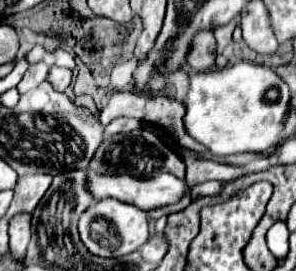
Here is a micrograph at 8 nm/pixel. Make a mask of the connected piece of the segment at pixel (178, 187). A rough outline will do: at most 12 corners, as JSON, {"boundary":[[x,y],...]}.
{"boundary":[[88,174],[96,198],[140,210],[174,204],[188,190],[172,174]]}

